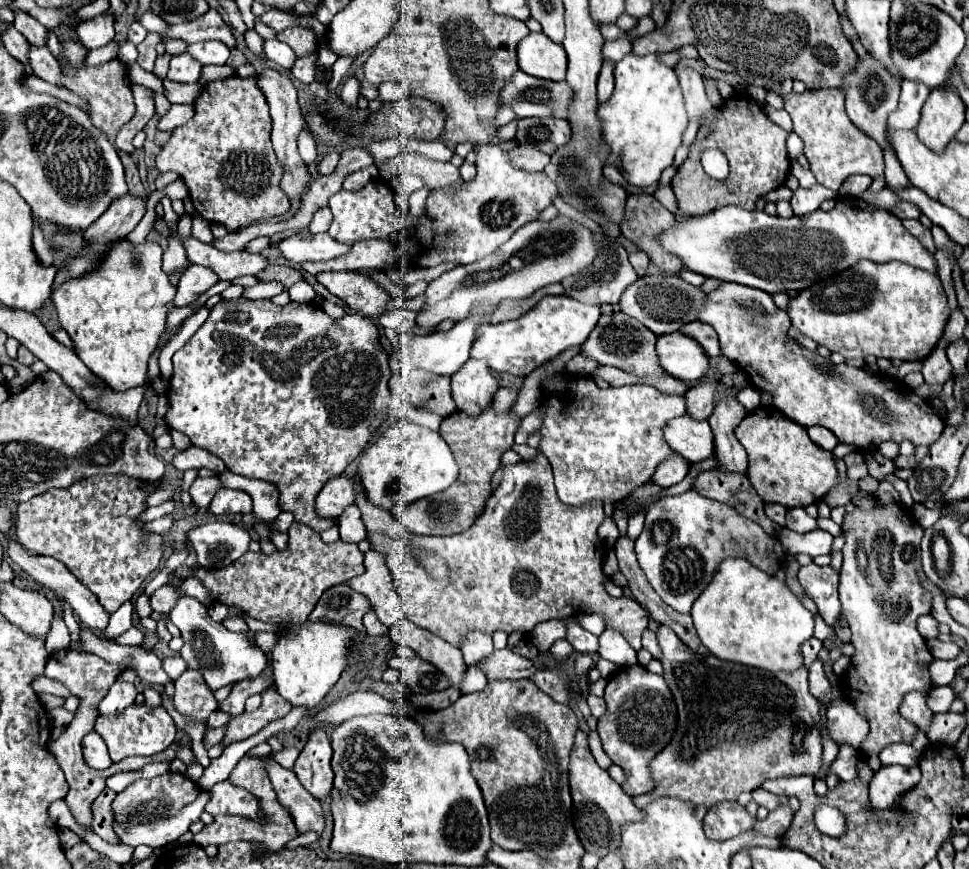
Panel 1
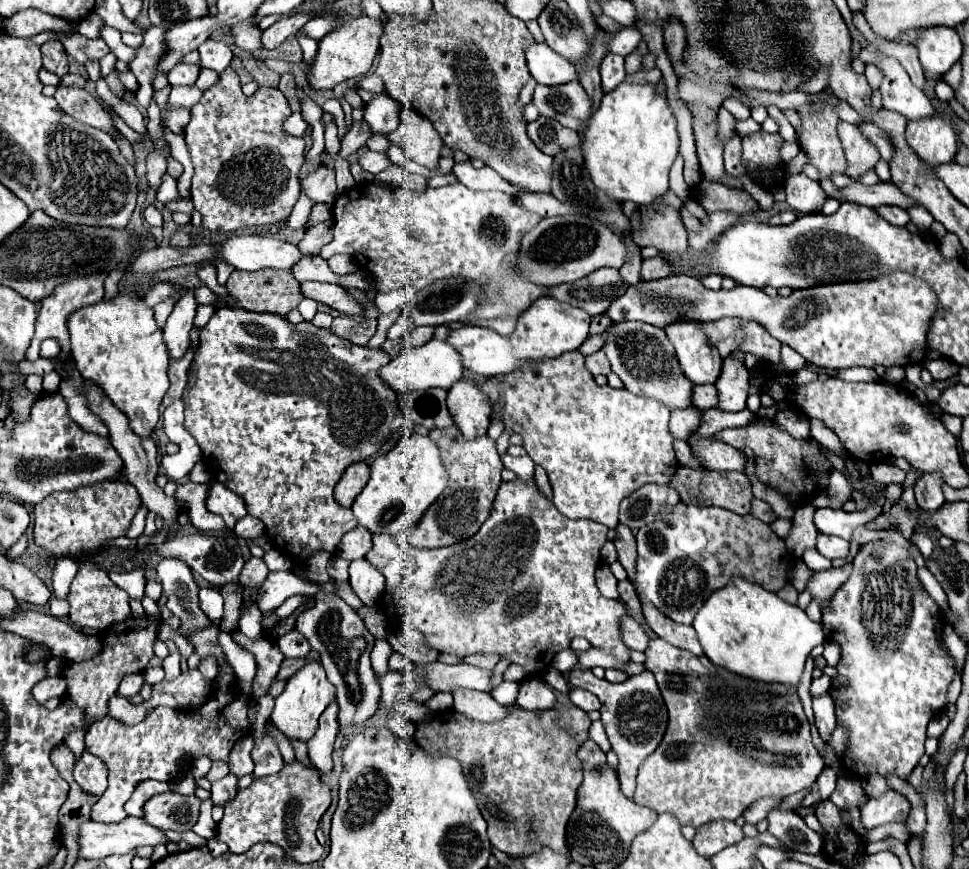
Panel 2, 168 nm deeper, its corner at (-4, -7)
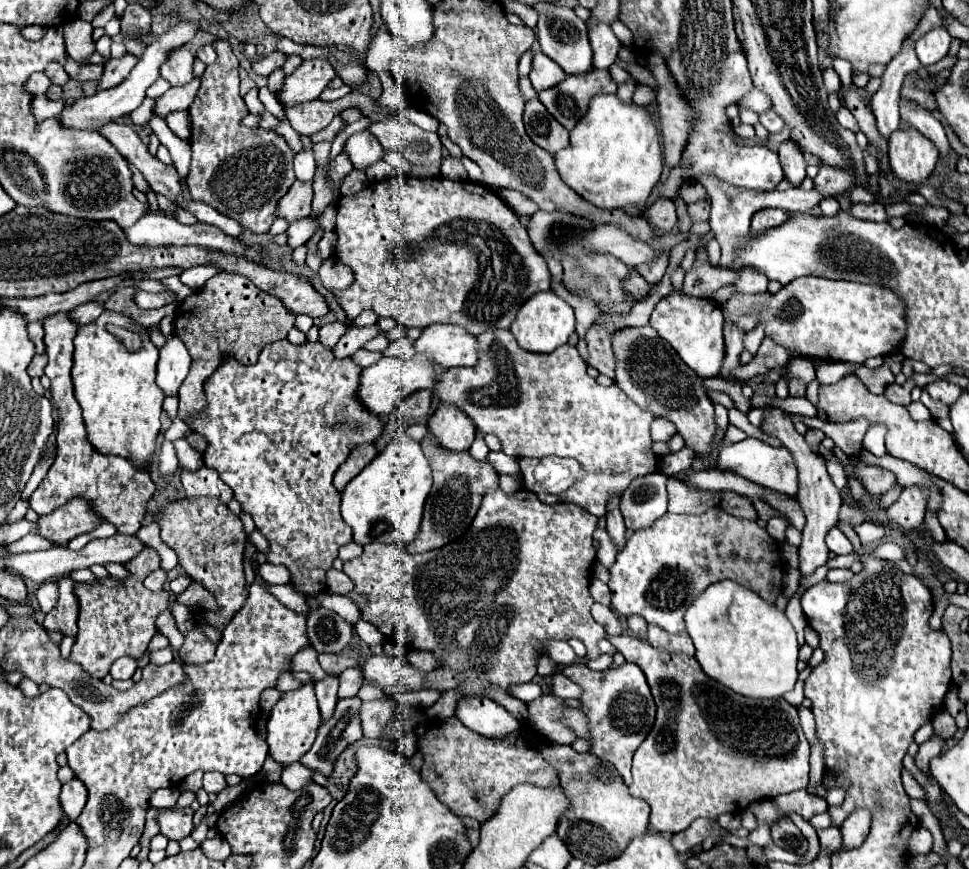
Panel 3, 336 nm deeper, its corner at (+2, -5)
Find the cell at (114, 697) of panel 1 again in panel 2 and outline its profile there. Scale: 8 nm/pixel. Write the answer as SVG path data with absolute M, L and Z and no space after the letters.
M138 672L138 674L128 674L128 676L122 678L120 688L118 688L118 694L120 694L122 698L130 698L130 696L134 696L134 694L140 692L142 684L144 684L144 678L142 678L140 672Z

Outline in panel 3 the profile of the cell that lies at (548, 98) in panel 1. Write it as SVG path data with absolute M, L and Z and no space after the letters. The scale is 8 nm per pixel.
M590 70L582 76L568 76L554 88L538 92L546 110L566 128L572 130L586 114L588 102L596 94L616 94L618 84L608 70Z

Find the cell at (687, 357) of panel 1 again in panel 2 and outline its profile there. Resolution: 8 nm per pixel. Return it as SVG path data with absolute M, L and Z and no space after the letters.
M682 320L664 328L668 340L676 348L676 356L682 372L694 384L714 384L722 370L722 358L716 348L710 346L708 336L700 328L700 322Z

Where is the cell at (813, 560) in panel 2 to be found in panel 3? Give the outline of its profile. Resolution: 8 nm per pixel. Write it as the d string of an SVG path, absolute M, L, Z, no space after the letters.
M855 553L848 555L840 555L833 559L829 559L828 567L829 569L835 568L850 568L850 566L856 561L859 560L860 556Z

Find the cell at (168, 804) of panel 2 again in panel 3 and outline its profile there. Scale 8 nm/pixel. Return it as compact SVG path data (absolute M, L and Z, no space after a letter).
M190 806L180 810L160 810L156 814L156 822L160 826L160 832L170 840L180 840L192 832L192 814L194 810Z

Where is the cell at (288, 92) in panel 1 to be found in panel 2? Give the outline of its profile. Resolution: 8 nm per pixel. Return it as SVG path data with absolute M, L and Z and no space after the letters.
M246 20L244 24L238 24L236 28L232 28L234 42L248 54L252 54L254 50L260 50L260 38L262 38L260 28L254 28L252 24L254 20Z

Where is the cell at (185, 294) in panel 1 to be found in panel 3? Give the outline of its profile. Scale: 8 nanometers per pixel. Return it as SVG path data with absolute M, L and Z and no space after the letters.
M170 334L166 338L166 344L160 348L158 376L156 376L156 384L164 390L166 396L178 392L180 384L184 382L184 378L188 374L190 362L192 362L192 358L190 358L184 342L176 334Z

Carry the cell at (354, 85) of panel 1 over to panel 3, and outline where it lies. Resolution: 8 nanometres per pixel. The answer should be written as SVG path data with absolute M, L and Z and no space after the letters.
M342 150L332 162L330 162L330 170L328 170L328 176L330 176L330 180L336 184L336 186L340 186L340 182L342 182L342 178L352 170L354 166L352 166L352 162L350 162L350 158L348 158L348 154Z

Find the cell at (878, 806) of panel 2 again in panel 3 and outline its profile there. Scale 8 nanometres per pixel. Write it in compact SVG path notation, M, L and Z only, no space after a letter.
M858 808L854 810L842 824L842 838L844 838L844 846L848 848L858 848L870 830L870 822L872 822L872 814L866 808Z

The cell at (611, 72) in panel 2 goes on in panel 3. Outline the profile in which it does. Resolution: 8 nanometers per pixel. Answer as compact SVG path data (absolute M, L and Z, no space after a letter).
M606 24L592 26L588 36L590 36L592 52L594 52L594 68L608 70L616 62L616 56L618 56L618 48L620 48L618 38L614 36L612 28Z

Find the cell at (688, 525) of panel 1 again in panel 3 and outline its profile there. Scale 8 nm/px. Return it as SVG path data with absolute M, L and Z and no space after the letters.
M710 508L700 516L692 514L664 514L650 528L636 530L626 548L616 556L614 566L610 568L610 592L612 592L612 610L622 616L638 614L646 622L662 626L666 632L684 632L684 612L688 606L706 590L710 584L720 580L734 580L742 586L752 588L764 600L774 602L782 592L782 560L778 542L756 522L740 520L726 514L722 508Z

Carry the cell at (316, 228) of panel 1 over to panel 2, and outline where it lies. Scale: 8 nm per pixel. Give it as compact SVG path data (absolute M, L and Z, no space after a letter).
M332 220L322 222L318 226L312 226L306 230L306 236L302 238L302 242L298 244L302 254L320 254L320 248L326 246L332 240Z

